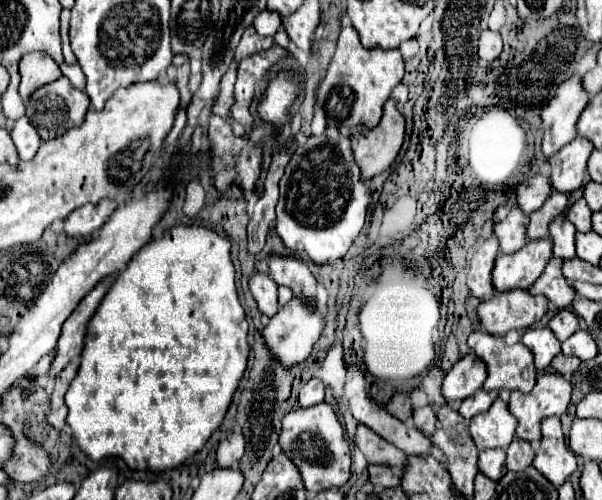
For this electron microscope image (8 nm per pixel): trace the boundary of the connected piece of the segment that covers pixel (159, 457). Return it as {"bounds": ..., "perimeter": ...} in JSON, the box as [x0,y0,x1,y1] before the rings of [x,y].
{"bounds":[66,225,248,473],"perimeter":[[[178,225],[164,233],[162,239],[152,241],[150,245],[142,247],[128,263],[128,267],[118,275],[112,289],[106,293],[106,299],[100,303],[98,311],[88,323],[88,333],[82,349],[82,361],[80,371],[72,379],[68,393],[66,393],[66,405],[68,405],[68,419],[66,423],[72,429],[74,441],[78,447],[92,459],[122,459],[132,471],[152,471],[162,473],[166,469],[174,469],[182,465],[186,459],[196,455],[204,443],[212,437],[212,433],[222,425],[222,419],[232,403],[232,397],[236,389],[240,387],[240,381],[244,377],[246,365],[248,365],[248,321],[244,307],[240,305],[236,285],[234,285],[234,265],[230,261],[230,241],[220,237],[214,231],[208,231],[204,227],[186,227]]]}

